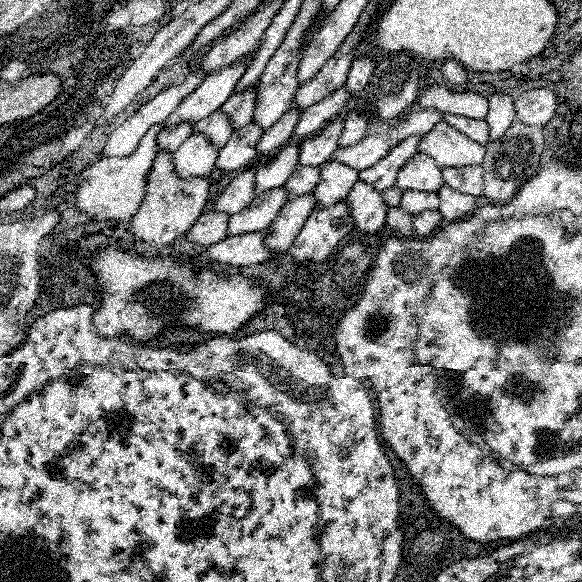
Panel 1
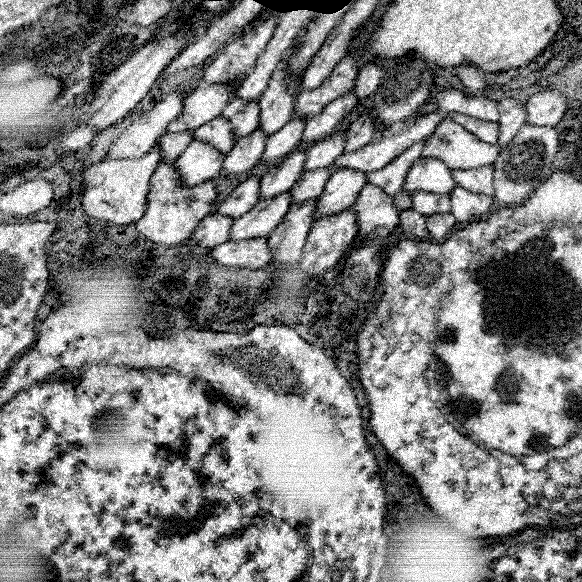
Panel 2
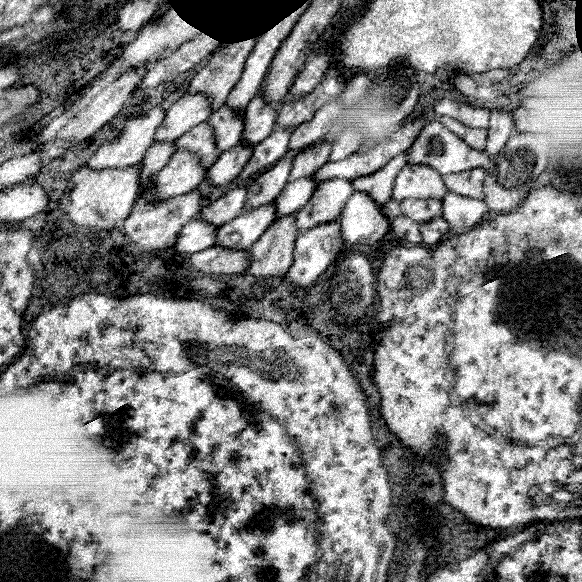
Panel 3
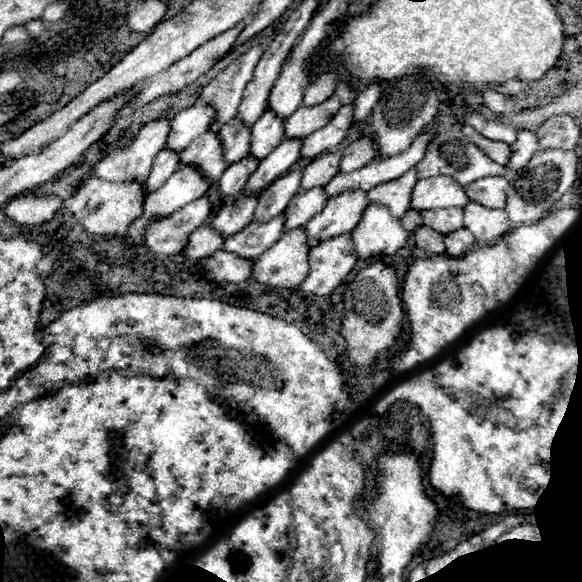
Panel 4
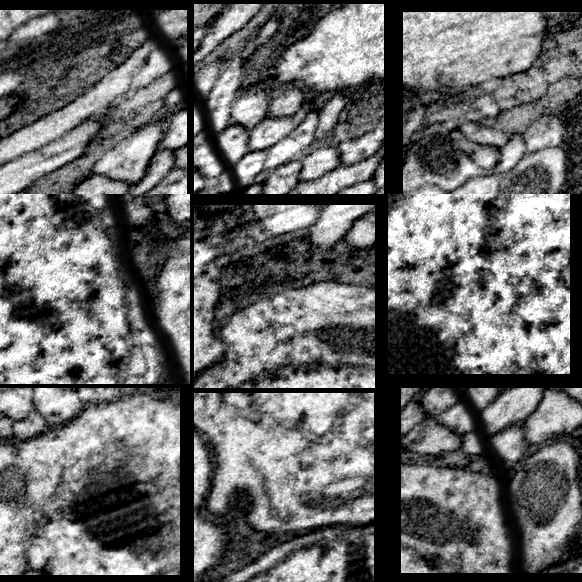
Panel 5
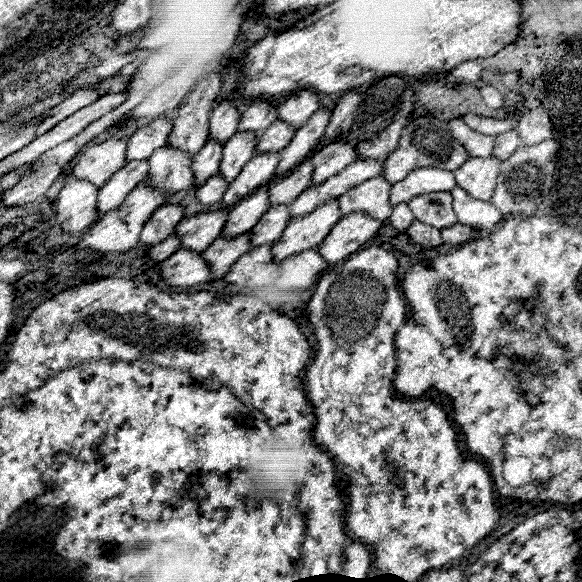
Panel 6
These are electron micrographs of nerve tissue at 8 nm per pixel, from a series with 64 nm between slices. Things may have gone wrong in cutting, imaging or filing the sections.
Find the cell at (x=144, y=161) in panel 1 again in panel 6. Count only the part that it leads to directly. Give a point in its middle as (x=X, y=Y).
(x=77, y=206)

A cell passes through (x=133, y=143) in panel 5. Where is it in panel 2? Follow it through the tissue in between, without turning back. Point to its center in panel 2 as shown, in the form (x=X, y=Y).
(x=148, y=129)

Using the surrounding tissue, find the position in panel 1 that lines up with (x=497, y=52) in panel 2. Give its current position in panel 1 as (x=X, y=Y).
(x=485, y=53)

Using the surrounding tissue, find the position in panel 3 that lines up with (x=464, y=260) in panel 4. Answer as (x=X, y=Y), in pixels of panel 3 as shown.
(x=442, y=251)

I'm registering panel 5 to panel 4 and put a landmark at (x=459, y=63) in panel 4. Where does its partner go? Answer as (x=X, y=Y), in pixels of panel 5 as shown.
(x=450, y=66)

